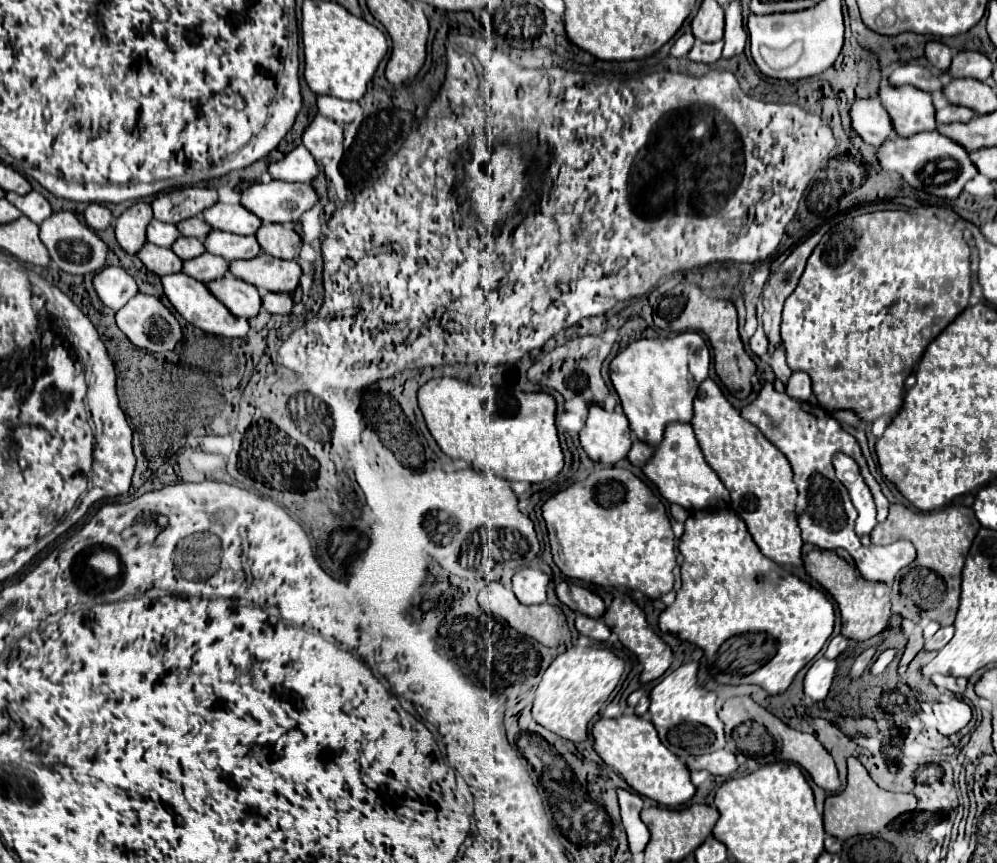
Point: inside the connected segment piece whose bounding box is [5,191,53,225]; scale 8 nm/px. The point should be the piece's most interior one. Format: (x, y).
(33, 205)

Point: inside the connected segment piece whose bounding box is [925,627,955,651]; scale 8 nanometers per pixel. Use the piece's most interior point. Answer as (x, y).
(944, 634)

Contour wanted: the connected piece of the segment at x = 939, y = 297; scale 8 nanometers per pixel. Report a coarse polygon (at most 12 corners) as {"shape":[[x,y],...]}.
{"shape":[[875,211],[785,301],[825,409],[893,417],[969,305],[969,243]]}

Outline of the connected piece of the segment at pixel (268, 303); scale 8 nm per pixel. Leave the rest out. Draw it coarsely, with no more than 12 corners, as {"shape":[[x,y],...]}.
{"shape":[[265,293],[263,307],[291,315],[299,305],[287,293]]}

